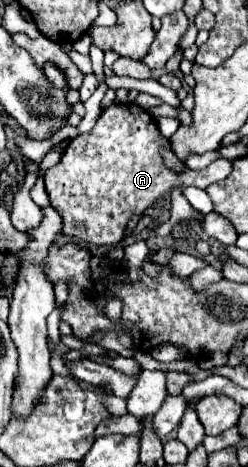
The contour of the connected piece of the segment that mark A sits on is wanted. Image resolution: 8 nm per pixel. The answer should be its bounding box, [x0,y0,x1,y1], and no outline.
[44,103,232,245]

